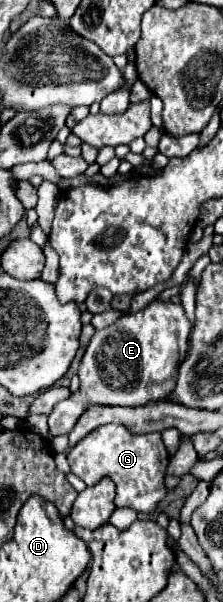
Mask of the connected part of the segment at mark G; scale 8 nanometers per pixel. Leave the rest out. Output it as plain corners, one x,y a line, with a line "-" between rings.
102,425
88,433
68,451
68,463
74,475
86,485
96,485
102,477
110,477
116,483
116,505
130,507
138,513
150,513
166,495
164,471
170,455
162,443
160,433
134,435
122,425

